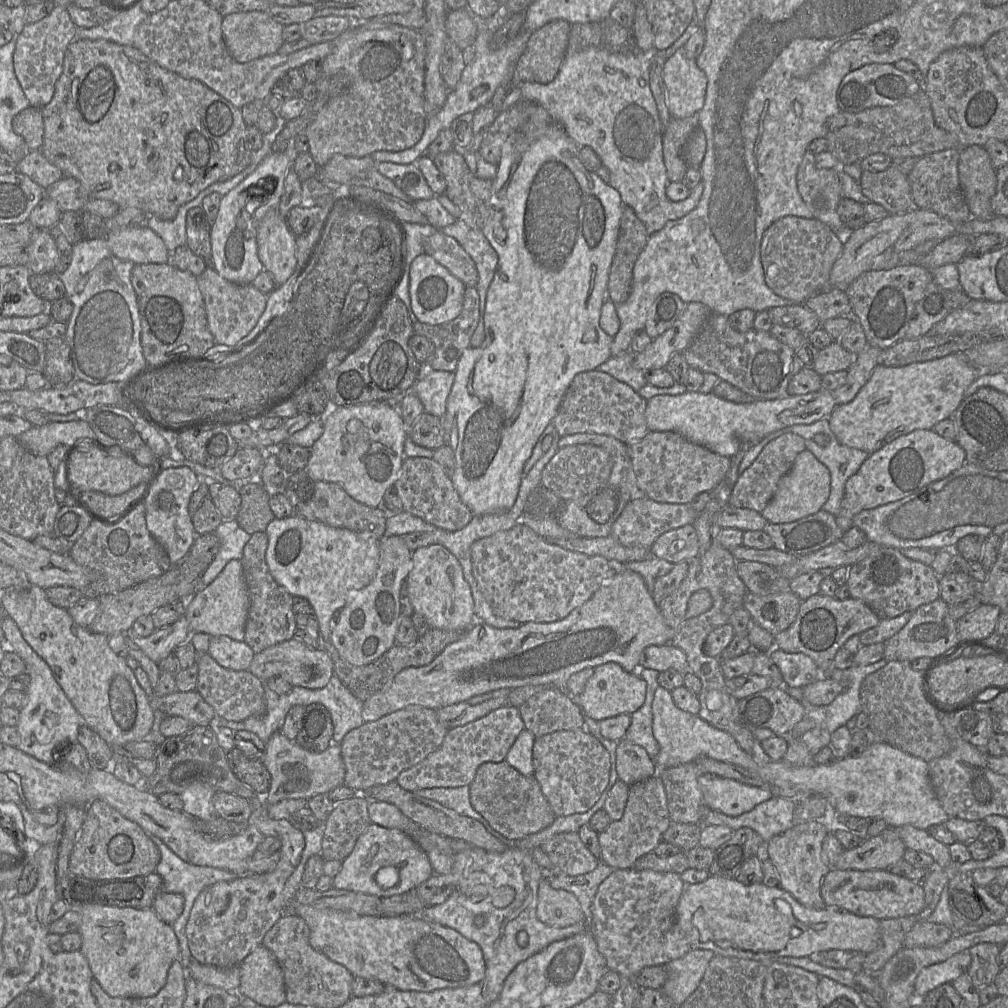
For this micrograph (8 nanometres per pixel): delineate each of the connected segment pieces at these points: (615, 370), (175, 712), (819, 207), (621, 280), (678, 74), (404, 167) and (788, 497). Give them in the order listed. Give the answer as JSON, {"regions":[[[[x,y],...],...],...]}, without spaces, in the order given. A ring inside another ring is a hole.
{"regions":[[[[628,350],[616,356],[611,356],[606,362],[599,365],[596,370],[610,374],[637,392],[647,382],[644,378],[644,372],[633,366],[634,355],[634,353]]],[[[176,691],[166,696],[154,695],[149,698],[151,708],[166,716],[180,716],[191,726],[209,726],[215,718],[215,710],[196,691]]],[[[807,150],[798,167],[796,182],[798,192],[813,218],[845,239],[850,230],[844,227],[837,213],[842,199],[837,170],[817,168],[815,155]]],[[[623,205],[619,237],[607,286],[607,299],[614,304],[623,303],[628,299],[632,288],[634,265],[649,237],[644,223],[634,210]]],[[[685,47],[678,48],[664,63],[663,81],[667,89],[668,109],[672,117],[684,119],[699,113],[704,106],[707,78],[694,59],[688,57]]],[[[380,162],[375,163],[375,168],[380,174],[392,180],[411,200],[428,200],[436,196],[415,163]]],[[[808,450],[800,452],[790,469],[779,481],[773,498],[761,515],[768,523],[783,524],[797,521],[822,509],[830,494],[830,472]]]]}

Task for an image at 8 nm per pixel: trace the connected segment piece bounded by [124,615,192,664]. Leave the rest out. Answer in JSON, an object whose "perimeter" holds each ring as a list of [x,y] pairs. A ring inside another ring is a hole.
{"perimeter":[[[185,615],[167,627],[155,629],[146,637],[137,636],[132,628],[124,632],[124,635],[130,636],[134,643],[156,664],[171,654],[177,646],[189,642],[191,634]]]}

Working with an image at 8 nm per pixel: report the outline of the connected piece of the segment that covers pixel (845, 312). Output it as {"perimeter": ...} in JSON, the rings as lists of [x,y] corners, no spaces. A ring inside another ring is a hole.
{"perimeter":[[[828,288],[809,298],[804,305],[817,315],[821,323],[840,316],[851,316],[851,304],[844,288]]]}

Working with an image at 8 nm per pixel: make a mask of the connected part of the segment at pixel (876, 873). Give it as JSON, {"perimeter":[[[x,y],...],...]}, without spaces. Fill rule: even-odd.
{"perimeter":[[[831,868],[821,883],[821,896],[827,907],[839,908],[857,916],[877,920],[919,915],[925,906],[921,883],[888,870],[839,870]]]}

